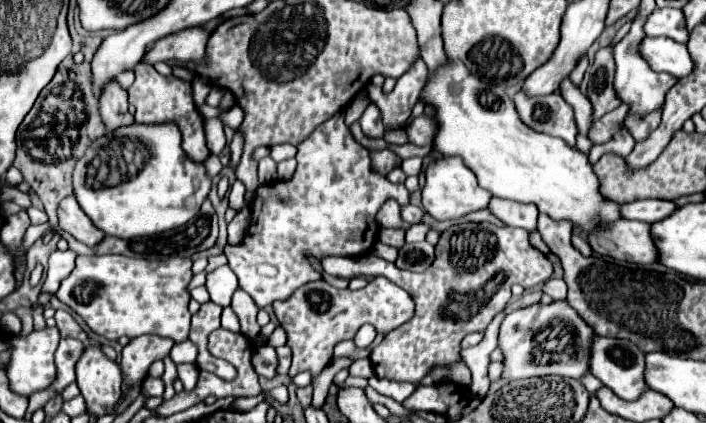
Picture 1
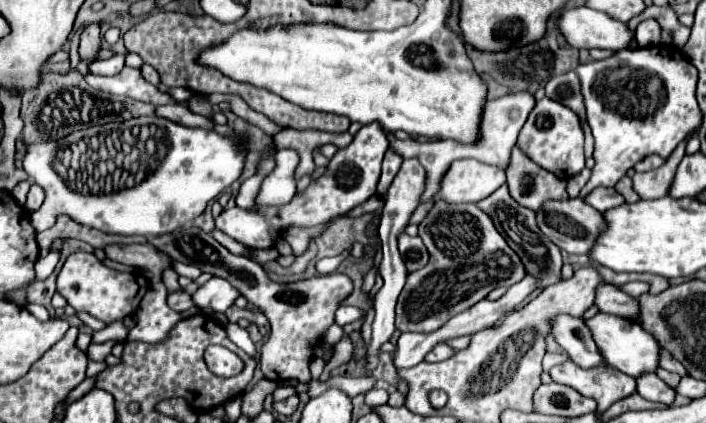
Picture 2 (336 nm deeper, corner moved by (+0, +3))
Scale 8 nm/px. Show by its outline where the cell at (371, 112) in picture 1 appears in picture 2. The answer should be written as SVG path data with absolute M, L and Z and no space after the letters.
M362 126L360 132L354 136L352 144L340 148L334 158L328 162L324 174L318 180L312 180L304 192L296 192L288 204L282 206L260 206L254 204L252 210L244 208L230 208L224 210L216 218L216 228L230 234L234 240L242 242L248 248L272 248L276 240L288 226L310 228L322 222L332 220L334 216L346 214L354 206L366 202L370 196L376 194L376 184L380 178L380 164L384 152L388 150L388 140L384 136L382 126Z

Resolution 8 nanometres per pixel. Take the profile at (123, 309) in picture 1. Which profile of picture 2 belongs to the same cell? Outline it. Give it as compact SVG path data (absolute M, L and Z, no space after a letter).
M88 252L70 254L58 274L56 284L58 284L58 292L68 300L68 304L74 310L84 310L96 316L98 320L102 320L104 324L132 316L138 310L138 304L148 288L148 282L142 274L134 276L130 272L112 270L104 262L100 262L94 254Z

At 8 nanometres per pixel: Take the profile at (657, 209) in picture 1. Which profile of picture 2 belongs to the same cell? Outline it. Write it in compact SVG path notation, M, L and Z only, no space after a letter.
M596 188L584 198L584 202L590 204L592 208L596 208L598 212L606 212L614 206L624 204L624 198L614 188Z

